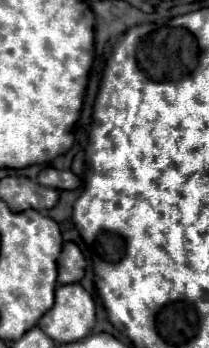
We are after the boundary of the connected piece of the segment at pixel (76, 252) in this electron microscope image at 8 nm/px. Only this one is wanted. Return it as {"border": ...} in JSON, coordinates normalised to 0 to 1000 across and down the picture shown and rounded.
{"border":[[[316,698],[278,739],[278,813],[373,813],[402,796],[402,736],[354,698]]]}

